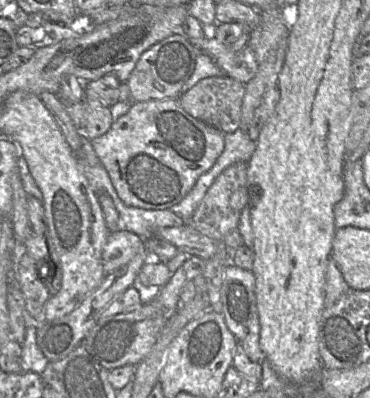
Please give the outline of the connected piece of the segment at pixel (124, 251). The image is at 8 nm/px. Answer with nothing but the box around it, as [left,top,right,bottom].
[102,232,145,275]

